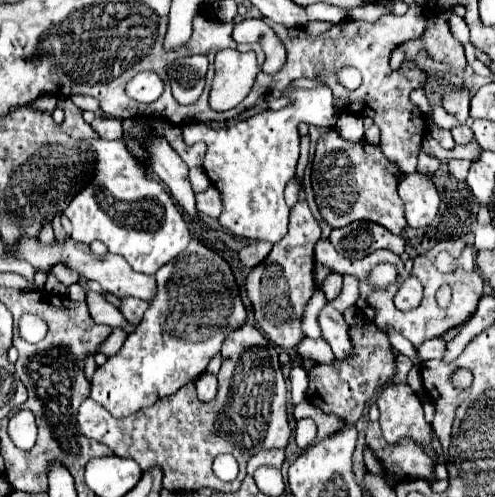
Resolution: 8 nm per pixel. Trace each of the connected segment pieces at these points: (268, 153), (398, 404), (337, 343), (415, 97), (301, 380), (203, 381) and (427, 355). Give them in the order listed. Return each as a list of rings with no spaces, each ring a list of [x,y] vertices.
[[[328,86],[316,88],[294,88],[290,90],[290,104],[280,110],[258,112],[230,128],[214,128],[210,124],[186,124],[182,126],[182,136],[186,144],[206,142],[204,172],[218,188],[222,196],[222,216],[220,224],[228,228],[234,236],[268,240],[276,244],[288,232],[288,212],[284,202],[284,188],[296,178],[296,162],[300,150],[298,125],[302,122],[335,128],[336,110],[332,90]]]
[[[390,384],[386,386],[378,400],[380,410],[380,428],[388,444],[396,446],[400,438],[412,438],[418,446],[430,450],[434,444],[434,430],[424,420],[422,402],[412,392],[408,384]]]
[[[326,304],[326,308],[320,312],[318,320],[320,320],[320,328],[322,328],[322,338],[330,344],[336,360],[346,360],[348,356],[352,356],[354,344],[348,334],[350,326],[346,324],[342,312],[338,312],[330,304]]]
[[[414,89],[410,94],[410,99],[414,104],[420,107],[420,110],[425,116],[430,114],[432,109],[423,89]]]
[[[292,368],[290,370],[290,400],[296,404],[300,404],[306,398],[306,388],[308,388],[308,374],[304,368]]]
[[[202,374],[198,380],[196,380],[196,390],[198,390],[198,400],[200,402],[212,402],[218,394],[218,380],[216,376],[210,376],[210,374]]]
[[[432,338],[418,346],[418,356],[422,360],[430,360],[430,358],[440,360],[444,354],[446,354],[446,340],[442,340],[442,338]]]

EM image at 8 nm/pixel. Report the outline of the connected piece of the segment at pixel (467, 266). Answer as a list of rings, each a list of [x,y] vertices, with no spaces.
[[[467,245],[464,248],[461,256],[458,258],[458,264],[463,267],[466,271],[472,272],[475,265],[475,255],[470,247]]]

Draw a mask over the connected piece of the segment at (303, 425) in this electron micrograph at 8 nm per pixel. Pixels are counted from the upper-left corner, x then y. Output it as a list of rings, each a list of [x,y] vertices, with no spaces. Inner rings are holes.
[[[310,418],[298,420],[298,424],[296,424],[296,444],[298,444],[300,448],[304,448],[304,446],[308,446],[314,438],[316,438],[316,422],[310,420]]]

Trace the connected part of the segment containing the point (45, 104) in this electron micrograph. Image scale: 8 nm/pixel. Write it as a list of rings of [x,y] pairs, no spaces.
[[[40,96],[36,98],[34,102],[30,102],[28,106],[32,106],[34,110],[40,110],[40,112],[52,112],[56,108],[56,96]]]

